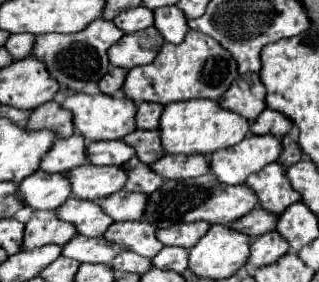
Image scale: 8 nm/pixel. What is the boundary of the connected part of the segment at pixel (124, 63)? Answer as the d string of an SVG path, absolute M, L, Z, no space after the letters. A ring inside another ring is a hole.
M152 26L136 34L124 34L122 40L108 50L108 58L114 66L130 70L140 64L150 64L156 58L162 44L162 36Z

